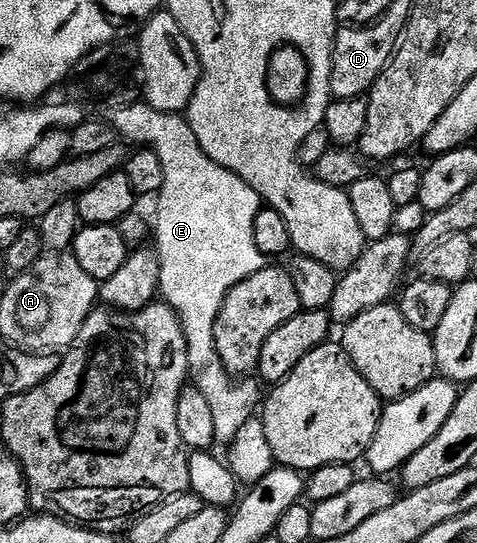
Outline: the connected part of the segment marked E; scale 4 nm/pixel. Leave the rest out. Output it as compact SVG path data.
M140 101L130 103L128 107L114 108L113 115L116 136L120 140L128 139L123 140L128 144L135 143L131 145L142 145L155 151L161 161L161 169L165 169L165 181L157 196L159 208L155 211L155 223L153 219L153 247L161 265L159 295L162 302L174 309L183 326L189 353L188 378L192 386L200 389L212 408L216 442L229 445L239 429L258 410L263 392L261 393L262 386L258 380L247 377L236 381L225 369L224 362L216 351L215 322L227 294L238 283L245 281L245 277L253 277L253 273L269 266L267 256L261 253L261 249L257 249L257 244L253 241L253 221L261 210L261 200L248 183L237 177L237 173L217 165L217 161L208 157L205 149L201 149L197 137L193 137L193 129L182 114L158 111Z

